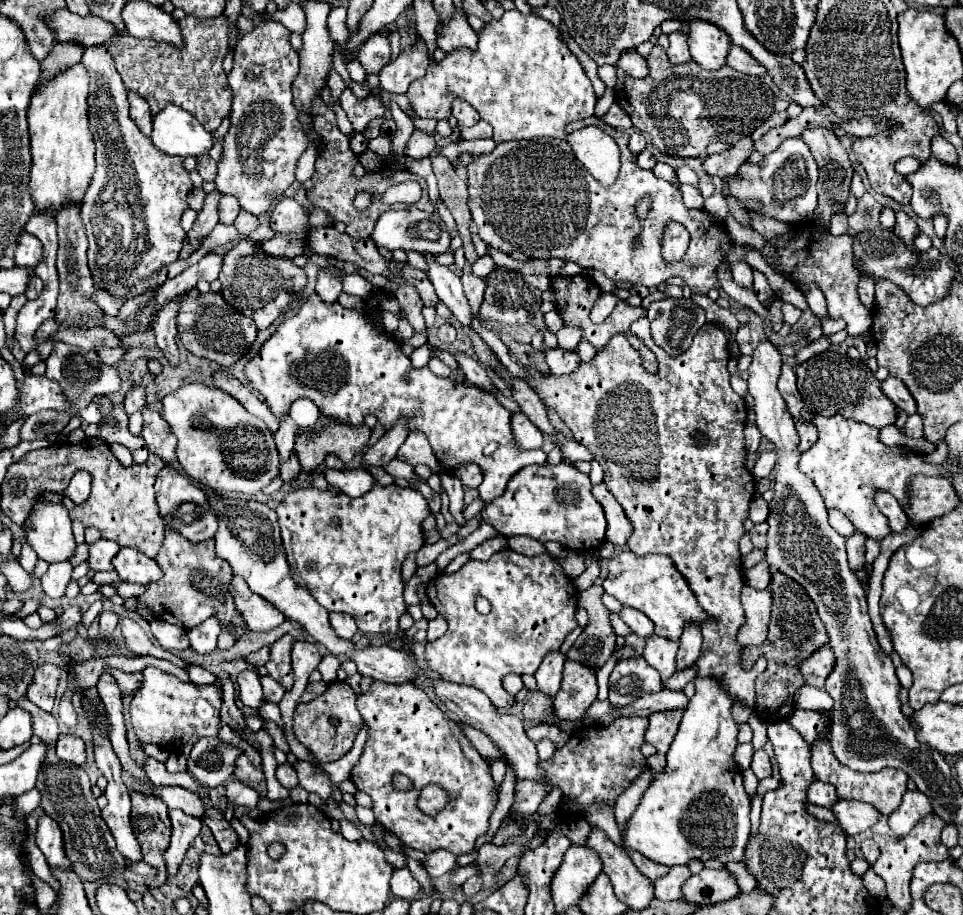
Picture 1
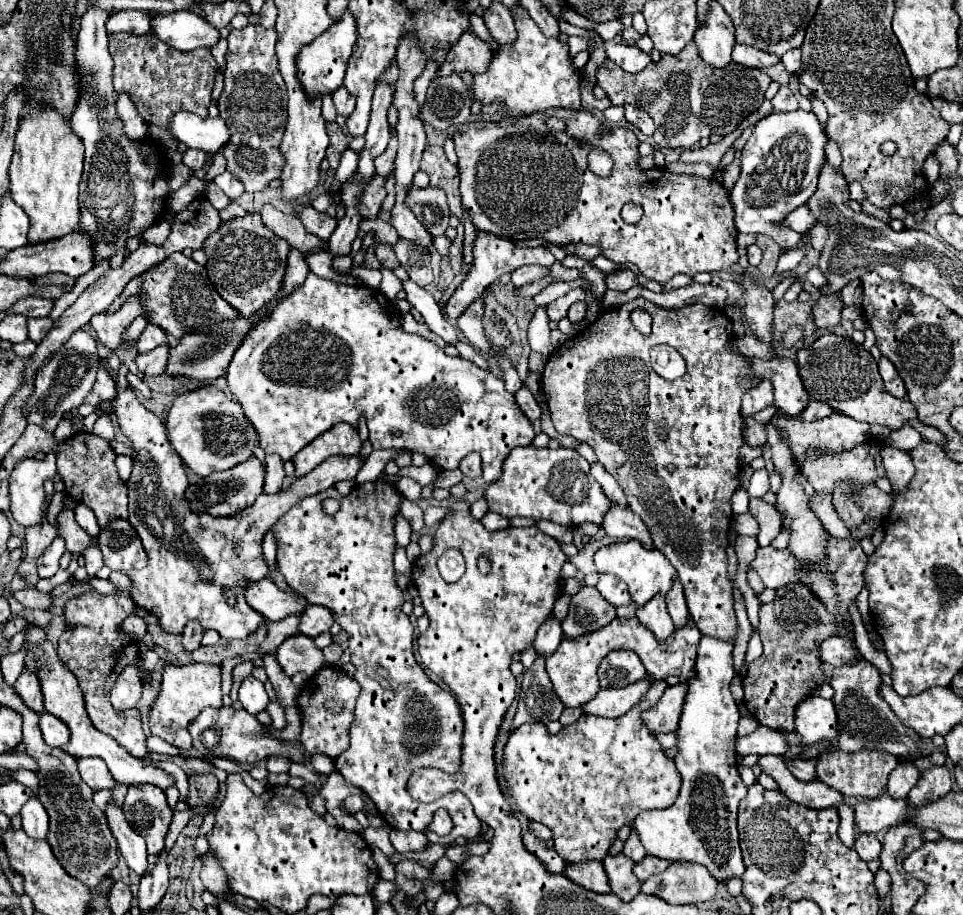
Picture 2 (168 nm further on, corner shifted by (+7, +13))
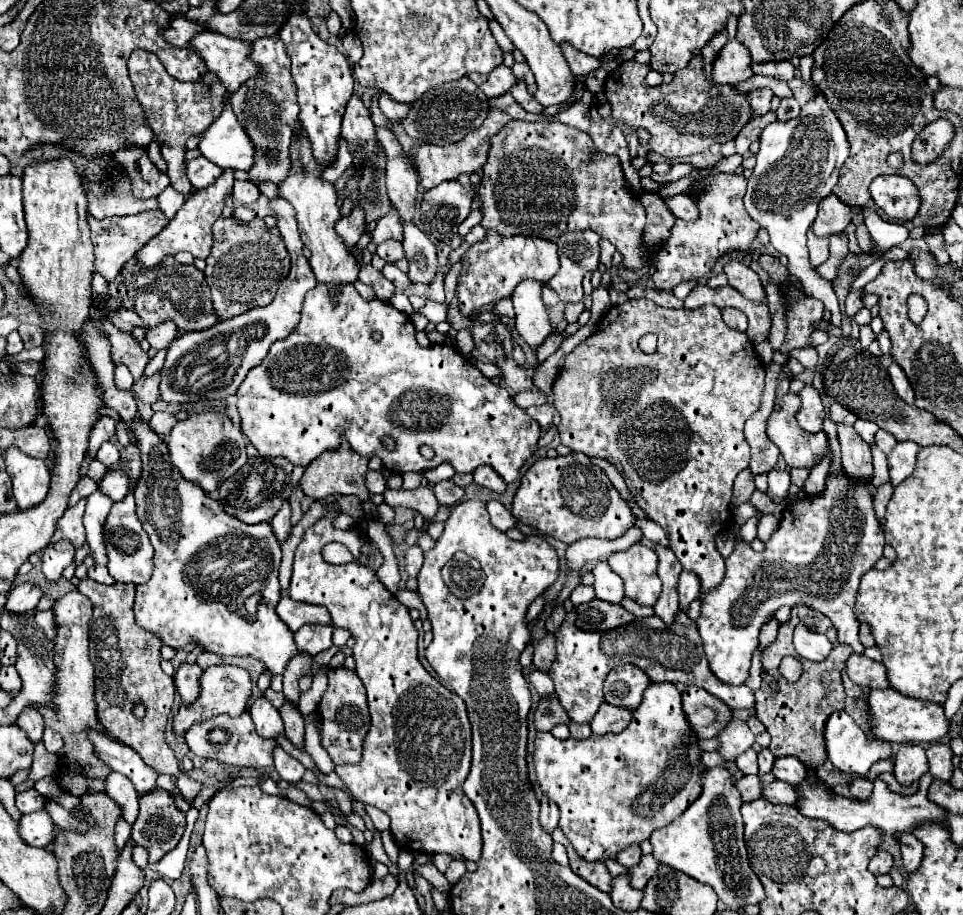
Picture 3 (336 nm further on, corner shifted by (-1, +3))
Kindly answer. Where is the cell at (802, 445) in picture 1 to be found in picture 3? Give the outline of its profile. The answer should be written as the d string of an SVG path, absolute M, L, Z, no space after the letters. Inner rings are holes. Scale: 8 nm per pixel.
M837 403L831 405L829 419L831 419L833 423L845 423L845 425L853 425L853 423L857 421L857 417L855 417L851 411L847 411L845 407L841 407L841 405L837 405Z

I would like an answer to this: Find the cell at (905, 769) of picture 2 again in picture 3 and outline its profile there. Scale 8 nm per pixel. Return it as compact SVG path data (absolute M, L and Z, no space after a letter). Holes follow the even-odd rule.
M905 745L899 749L895 757L895 779L903 787L911 787L917 783L929 769L925 749L921 745Z

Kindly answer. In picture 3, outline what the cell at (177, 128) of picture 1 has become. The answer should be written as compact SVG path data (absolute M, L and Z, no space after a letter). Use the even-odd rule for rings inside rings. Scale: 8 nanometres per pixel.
M229 103L225 105L221 117L199 135L197 147L203 157L221 169L249 171L253 165L255 147L243 127L237 123L237 117L233 115Z

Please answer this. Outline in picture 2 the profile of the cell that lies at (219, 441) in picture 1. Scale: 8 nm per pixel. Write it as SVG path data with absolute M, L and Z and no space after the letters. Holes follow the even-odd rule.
M213 385L177 395L167 413L165 429L169 443L181 455L183 463L201 477L245 461L253 455L253 447L257 447L257 433L249 419L245 419L241 405Z

